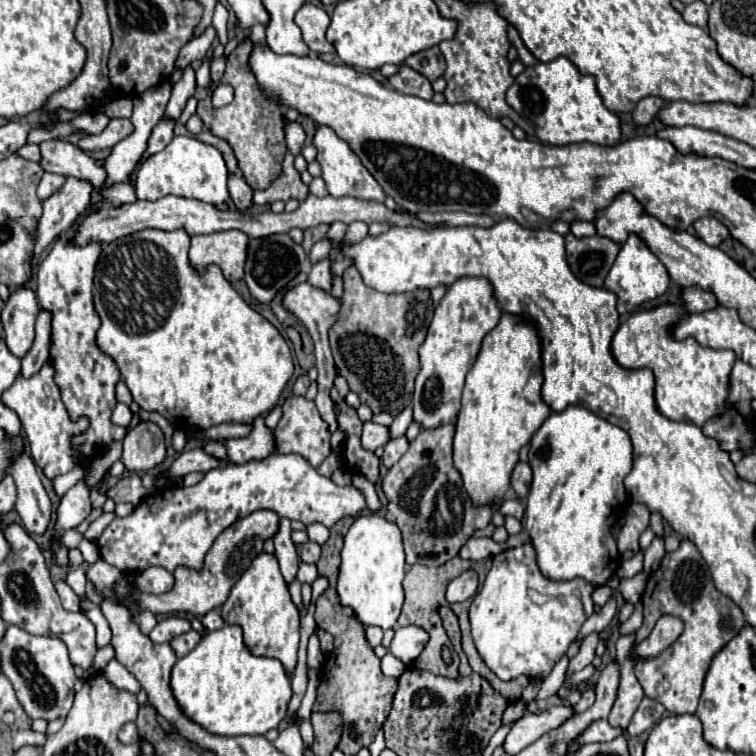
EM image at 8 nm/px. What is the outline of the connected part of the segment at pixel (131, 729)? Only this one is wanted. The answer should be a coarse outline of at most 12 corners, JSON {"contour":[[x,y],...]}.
{"contour":[[136,722],[124,724],[118,740],[124,744],[138,742]]}

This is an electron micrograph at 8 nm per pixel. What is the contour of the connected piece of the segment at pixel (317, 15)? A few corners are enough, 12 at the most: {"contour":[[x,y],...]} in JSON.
{"contour":[[306,2],[294,16],[312,54],[330,52],[324,8]]}

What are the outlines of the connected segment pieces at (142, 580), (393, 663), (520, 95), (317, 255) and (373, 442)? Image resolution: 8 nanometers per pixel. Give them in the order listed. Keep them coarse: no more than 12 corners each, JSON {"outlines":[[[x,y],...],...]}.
{"outlines":[[[160,566],[134,576],[140,592],[164,594],[174,576]],[[390,652],[382,658],[382,672],[400,678],[406,666]],[[564,56],[524,68],[506,102],[542,144],[620,140],[594,78]],[[316,242],[310,250],[310,262],[324,260],[330,254],[326,242]],[[364,422],[362,448],[376,450],[388,442],[388,428]]]}

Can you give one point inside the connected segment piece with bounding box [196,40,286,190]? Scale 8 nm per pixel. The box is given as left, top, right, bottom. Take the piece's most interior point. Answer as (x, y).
(254, 127)

